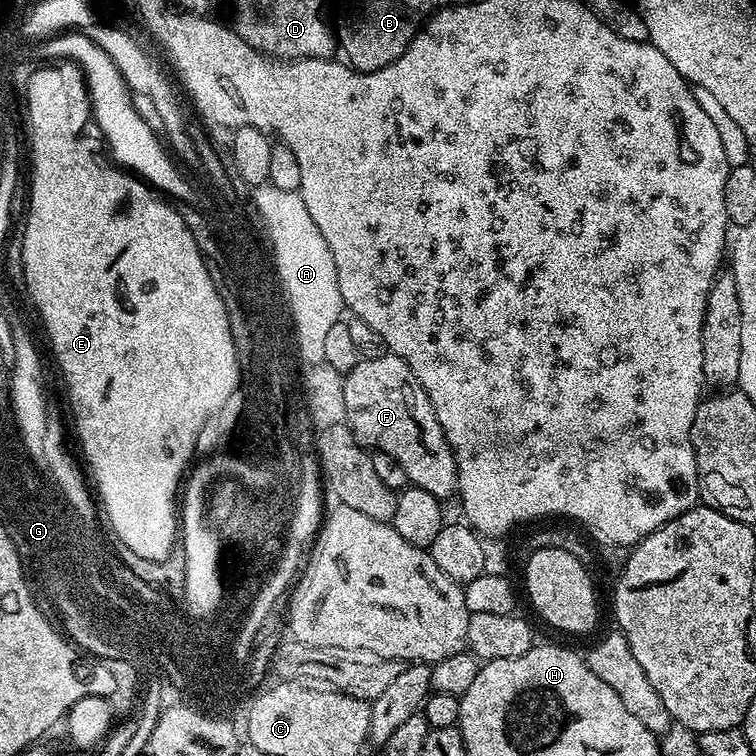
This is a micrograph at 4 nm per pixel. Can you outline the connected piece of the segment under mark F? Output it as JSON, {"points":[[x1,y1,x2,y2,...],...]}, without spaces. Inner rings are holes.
{"points":[[385,354,373,360,357,359,356,365,343,377,343,387,347,425,361,444,390,454,390,458,394,458,394,462,398,462,398,466,406,470,409,485,430,490,430,494,441,498,447,498,456,492,456,463,442,426,438,426,434,406,430,398,426,398,426,390,422,390,418,378,414,378,410,366,406,366,402,358]]}

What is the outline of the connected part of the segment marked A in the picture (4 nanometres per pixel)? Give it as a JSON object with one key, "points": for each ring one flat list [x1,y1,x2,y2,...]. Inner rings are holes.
{"points":[[270,183,257,185,251,192,255,206,253,209,268,230,268,246,271,255,280,264,280,273,298,320,297,331,302,344,302,353,298,356,324,363,326,335,344,314,333,254,299,192,281,190]]}

